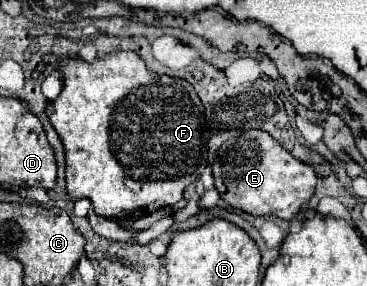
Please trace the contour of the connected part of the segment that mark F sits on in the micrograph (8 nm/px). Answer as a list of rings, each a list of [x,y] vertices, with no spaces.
[[[112,51],[108,55],[104,55],[102,59],[94,59],[92,63],[86,63],[78,57],[62,57],[60,59],[60,73],[62,73],[62,91],[58,95],[58,99],[50,101],[46,105],[46,115],[54,127],[54,131],[58,133],[62,145],[64,145],[64,153],[66,153],[66,191],[72,199],[90,199],[92,207],[96,211],[96,215],[100,217],[110,217],[110,219],[128,219],[128,217],[142,217],[148,213],[154,213],[156,209],[162,207],[170,207],[176,205],[182,199],[184,189],[198,181],[200,173],[204,171],[206,163],[206,153],[208,153],[208,129],[204,123],[204,107],[194,91],[194,87],[184,81],[184,79],[174,79],[174,77],[158,77],[152,71],[146,69],[144,61],[138,57],[138,53],[134,51]]]

